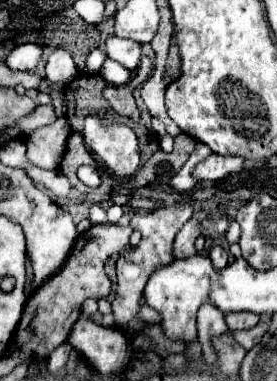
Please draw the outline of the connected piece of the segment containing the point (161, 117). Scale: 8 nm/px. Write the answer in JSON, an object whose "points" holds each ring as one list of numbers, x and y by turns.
{"points":[[152,73,152,77,142,87,142,99,144,99,150,115,156,117,158,121,162,121,164,127,166,127,166,131,172,137,176,137,180,133,180,127,166,113,166,107,164,107,164,91,166,91,166,85,162,83,162,73]]}

